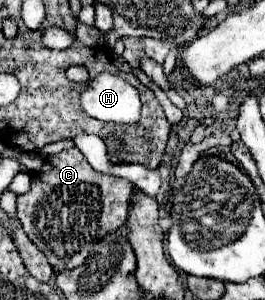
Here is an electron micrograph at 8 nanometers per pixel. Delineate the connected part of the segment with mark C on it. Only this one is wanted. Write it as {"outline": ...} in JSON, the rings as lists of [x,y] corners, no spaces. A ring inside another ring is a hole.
{"outline":[[[73,147],[47,157],[41,171],[31,179],[31,191],[17,197],[17,217],[55,271],[75,269],[85,261],[93,243],[127,221],[131,195],[133,185],[127,179],[97,173],[83,153]]]}

